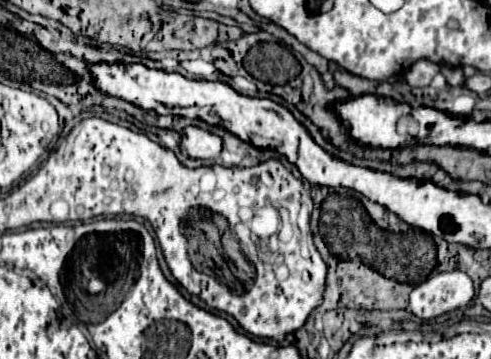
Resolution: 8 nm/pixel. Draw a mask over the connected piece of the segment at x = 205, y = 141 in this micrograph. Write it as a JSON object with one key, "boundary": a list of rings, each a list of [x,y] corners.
{"boundary":[[[187,126],[183,130],[181,142],[191,158],[201,158],[201,160],[207,160],[207,158],[215,160],[223,150],[223,140],[213,132],[201,130],[199,126]]]}

